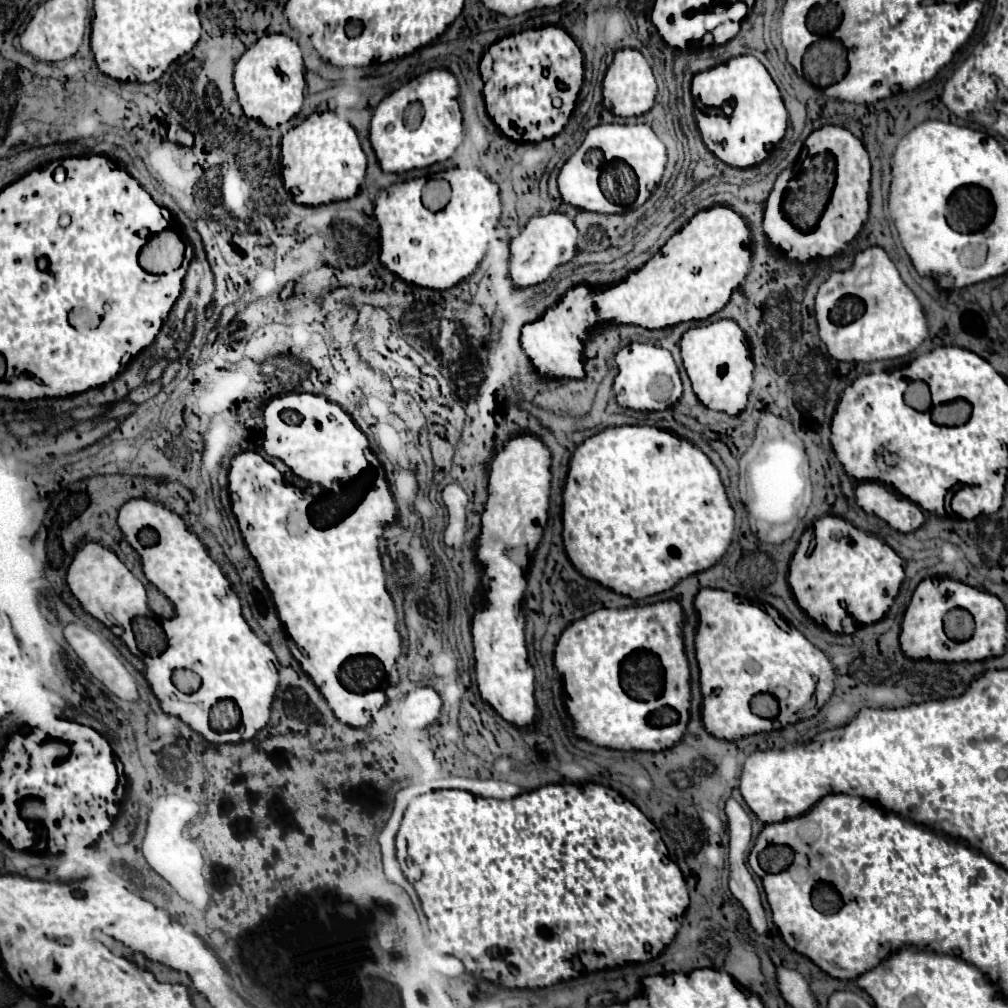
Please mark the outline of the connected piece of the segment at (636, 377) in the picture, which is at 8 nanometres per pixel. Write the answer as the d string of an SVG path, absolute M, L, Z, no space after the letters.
M632 342L618 350L614 361L618 364L614 392L620 406L632 410L666 410L682 396L682 382L678 376L678 368L672 354L666 348Z

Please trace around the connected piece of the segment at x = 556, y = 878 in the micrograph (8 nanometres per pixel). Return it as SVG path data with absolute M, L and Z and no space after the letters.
M548 784L510 800L482 798L466 790L426 792L418 800L414 800L404 812L402 826L396 834L396 858L400 870L414 886L422 902L434 950L440 954L456 956L472 974L504 988L544 988L560 980L576 978L578 974L628 962L652 960L664 950L664 946L674 940L674 934L678 932L684 912L688 908L688 888L684 884L684 874L668 858L668 848L662 842L660 830L654 826L652 820L644 816L638 806L626 800L620 792L598 784Z

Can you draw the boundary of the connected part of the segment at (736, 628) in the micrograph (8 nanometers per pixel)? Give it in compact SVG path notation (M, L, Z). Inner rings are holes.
M704 588L696 596L696 610L700 616L700 626L696 634L696 658L700 664L700 688L702 688L702 722L710 734L722 740L738 740L756 732L768 732L782 728L786 724L812 718L820 712L824 702L834 692L834 666L830 658L816 648L802 632L788 626L782 614L770 606L770 614L732 592ZM758 692L774 694L780 700L780 716L776 720L758 718L750 710L750 700Z

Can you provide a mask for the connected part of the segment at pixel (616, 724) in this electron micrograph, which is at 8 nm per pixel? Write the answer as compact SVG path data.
M660 600L648 606L618 610L596 610L570 624L554 654L554 666L564 678L568 712L574 718L576 734L592 744L618 750L660 752L682 740L690 720L690 668L684 652L682 628L686 614L676 600Z

